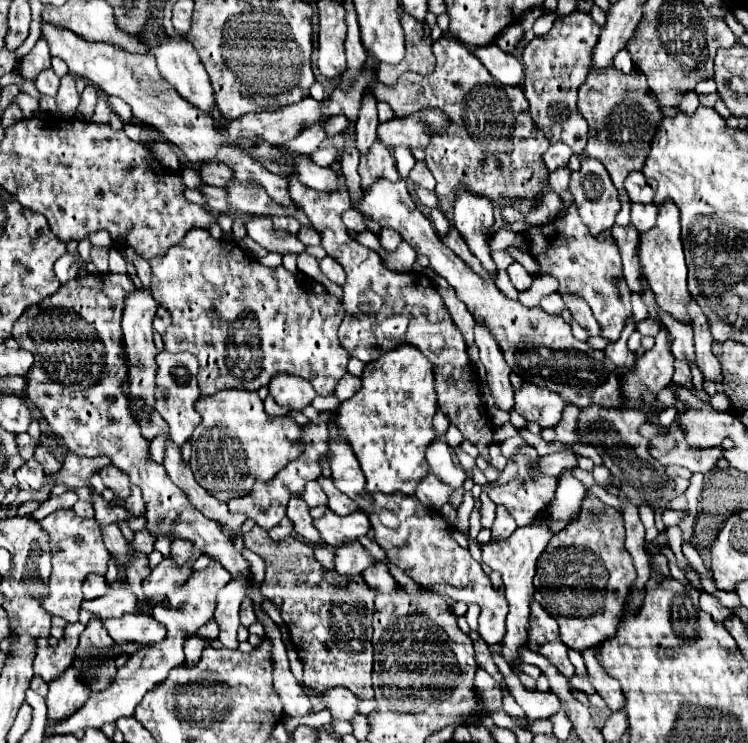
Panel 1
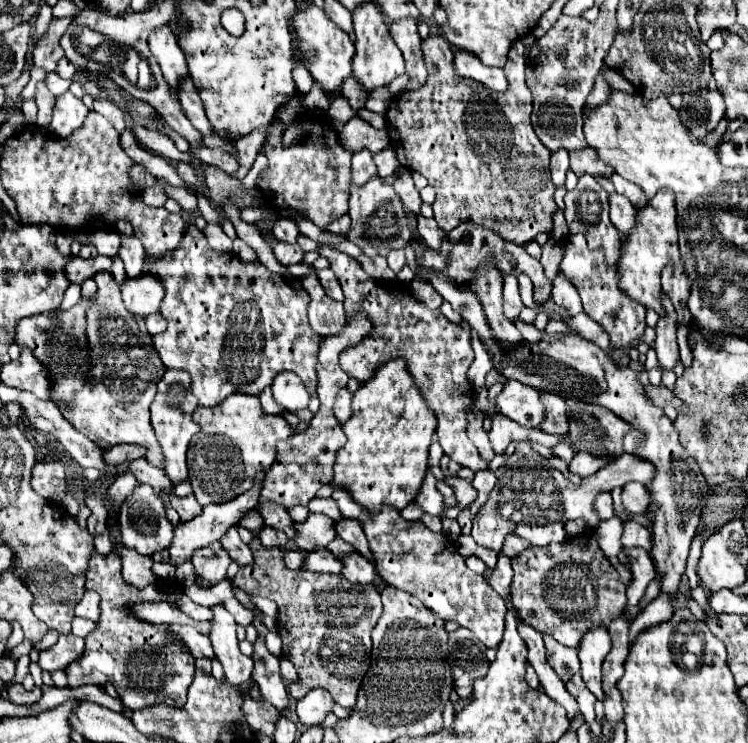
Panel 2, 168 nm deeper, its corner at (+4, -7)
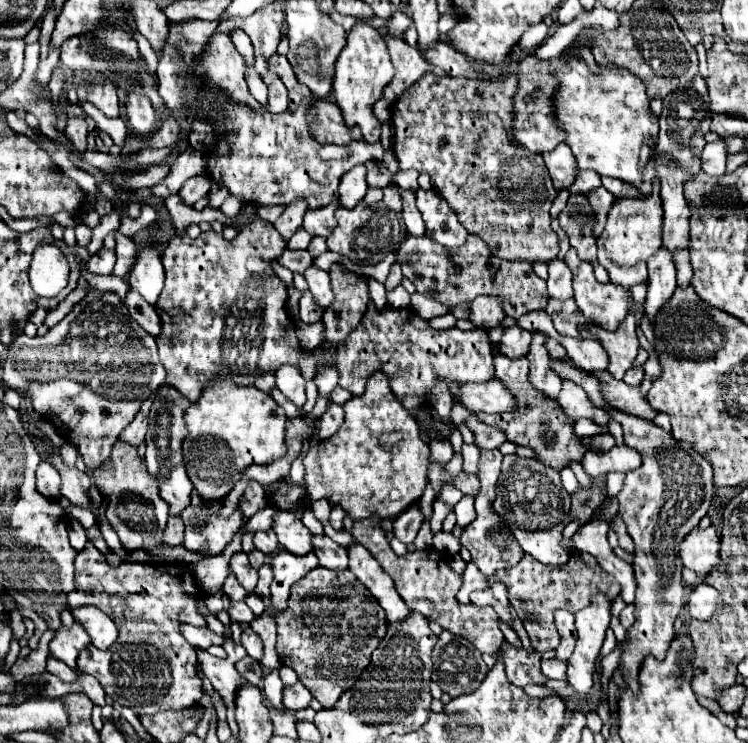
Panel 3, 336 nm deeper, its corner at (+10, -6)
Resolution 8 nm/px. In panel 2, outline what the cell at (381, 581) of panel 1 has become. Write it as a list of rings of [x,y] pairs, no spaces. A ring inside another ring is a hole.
[[[350,555],[350,557],[340,557],[344,559],[344,571],[342,575],[354,583],[354,585],[376,585],[378,579],[378,571],[376,567],[362,555]]]

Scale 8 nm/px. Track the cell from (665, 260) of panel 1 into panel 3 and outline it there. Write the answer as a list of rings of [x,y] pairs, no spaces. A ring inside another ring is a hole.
[[[659,177],[652,181],[652,194],[644,198],[616,198],[604,232],[598,236],[598,262],[608,270],[610,282],[632,288],[648,280],[646,260],[662,246],[662,200]]]

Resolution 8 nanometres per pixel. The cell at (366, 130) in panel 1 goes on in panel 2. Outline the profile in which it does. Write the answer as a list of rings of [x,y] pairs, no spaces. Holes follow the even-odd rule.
[[[360,149],[352,157],[352,183],[366,183],[372,175],[376,175],[376,165],[372,161],[372,153],[368,149]]]

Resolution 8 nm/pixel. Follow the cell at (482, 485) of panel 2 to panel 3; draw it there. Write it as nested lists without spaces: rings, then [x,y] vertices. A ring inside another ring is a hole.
[[[462,498],[460,504],[456,504],[454,508],[454,514],[456,514],[456,526],[460,528],[466,528],[474,518],[476,518],[476,512],[474,512],[474,498]]]

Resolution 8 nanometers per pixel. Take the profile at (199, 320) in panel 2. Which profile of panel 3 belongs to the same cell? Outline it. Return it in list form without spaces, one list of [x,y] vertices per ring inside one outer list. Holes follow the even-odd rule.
[[[254,218],[242,226],[238,238],[228,242],[218,232],[204,232],[192,240],[186,234],[174,236],[162,252],[162,264],[166,268],[166,286],[158,298],[156,310],[162,318],[162,334],[156,338],[162,366],[166,368],[166,382],[174,386],[190,402],[196,402],[202,386],[208,378],[230,378],[240,386],[254,384],[256,378],[268,370],[276,370],[282,364],[298,366],[302,348],[296,338],[294,324],[286,310],[288,290],[274,274],[271,262],[286,250],[286,240],[278,230],[260,218]]]

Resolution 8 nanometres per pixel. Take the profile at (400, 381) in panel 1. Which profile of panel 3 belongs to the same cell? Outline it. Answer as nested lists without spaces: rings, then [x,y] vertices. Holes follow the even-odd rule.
[[[374,372],[366,382],[366,392],[362,396],[354,396],[344,404],[346,418],[334,438],[320,442],[318,446],[310,446],[304,456],[306,466],[306,486],[310,490],[312,500],[326,500],[330,506],[340,506],[348,512],[350,518],[396,518],[406,512],[412,504],[416,504],[426,488],[426,468],[428,468],[428,444],[420,438],[420,428],[414,416],[396,400],[388,386],[388,378],[382,372]]]

